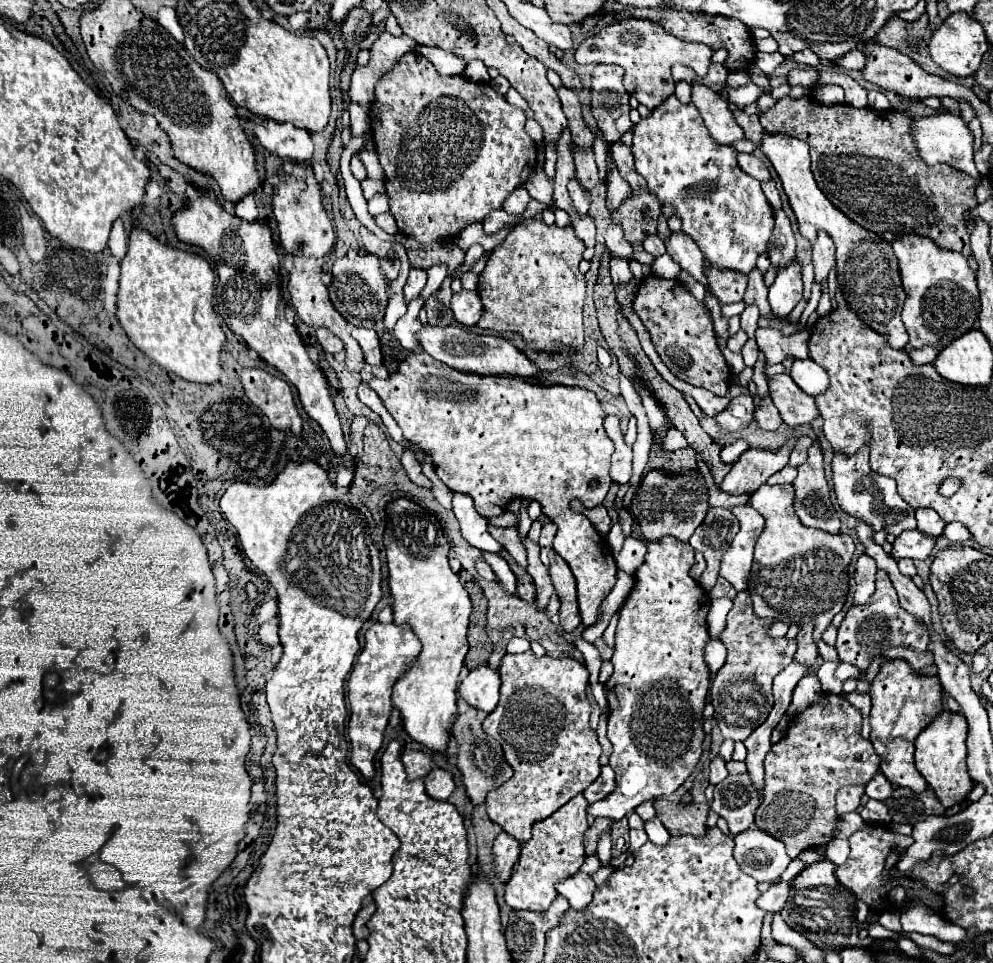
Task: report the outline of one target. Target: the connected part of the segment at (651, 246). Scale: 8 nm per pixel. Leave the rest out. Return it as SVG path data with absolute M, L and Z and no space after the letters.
M651 236L649 240L645 240L645 242L643 242L643 248L645 248L649 254L653 254L653 256L665 254L665 244L659 240L659 236Z

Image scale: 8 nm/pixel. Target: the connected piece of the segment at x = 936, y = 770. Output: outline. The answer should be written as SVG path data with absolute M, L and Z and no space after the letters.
M943 710L935 722L925 726L915 740L915 764L943 806L953 806L967 798L973 780L967 772L967 720L963 714Z

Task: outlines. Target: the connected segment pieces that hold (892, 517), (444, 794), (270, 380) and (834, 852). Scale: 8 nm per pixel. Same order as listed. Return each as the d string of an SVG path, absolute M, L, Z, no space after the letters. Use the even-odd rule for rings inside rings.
M861 446L853 456L845 458L843 454L835 452L833 458L833 484L839 506L865 522L869 522L877 532L885 528L887 534L899 536L905 530L915 530L915 510L899 496L897 482L883 474L877 474L869 468L869 446Z
M433 768L431 774L427 774L425 778L425 790L435 800L447 800L455 792L453 774L441 768Z
M255 368L255 382L241 382L249 400L271 420L275 428L301 434L301 416L297 412L291 386L269 374L263 368Z
M833 838L826 846L825 858L835 866L843 864L849 856L850 846L847 840Z

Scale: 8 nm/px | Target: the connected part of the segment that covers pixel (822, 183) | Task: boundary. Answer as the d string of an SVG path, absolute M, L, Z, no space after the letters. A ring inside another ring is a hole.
M803 96L799 100L795 98L781 98L775 102L773 108L769 108L765 114L761 114L761 126L765 128L767 134L791 134L799 140L805 140L811 148L811 162L813 162L813 176L819 184L819 188L823 190L823 194L831 200L835 200L833 204L845 214L849 216L853 222L857 222L859 226L867 228L867 230L873 230L877 234L883 234L883 232L893 232L893 234L919 234L919 236L927 236L931 238L935 244L939 244L941 248L947 248L947 250L957 250L961 252L963 256L969 256L971 254L971 248L969 248L969 232L965 230L965 218L963 218L963 212L969 210L971 206L977 206L977 200L975 200L975 182L969 174L963 174L961 170L955 170L953 166L947 166L947 164L935 164L935 166L927 166L919 154L915 154L915 146L911 146L911 134L907 130L907 118L903 118L903 114L891 114L891 112L885 112L883 116L877 114L875 110L869 110L869 108L863 108L863 110L857 110L849 104L841 104L841 106L819 106L815 102L815 98L811 96ZM861 160L867 160L867 162L875 162L875 166L871 166L869 170L863 170L863 164Z

